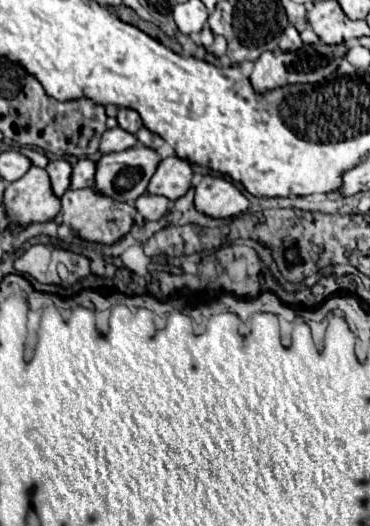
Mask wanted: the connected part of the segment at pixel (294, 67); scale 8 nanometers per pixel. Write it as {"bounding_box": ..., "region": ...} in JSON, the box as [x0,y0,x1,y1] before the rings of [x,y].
{"bounding_box":[250,44,346,94],"region":[[[316,44],[316,46],[302,46],[298,52],[264,52],[256,62],[254,70],[250,74],[250,84],[254,92],[264,94],[288,84],[316,84],[328,78],[344,58],[346,48],[340,46],[328,46],[328,44]]]}

